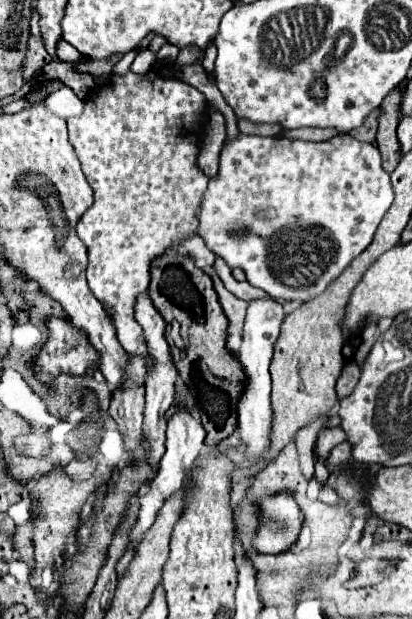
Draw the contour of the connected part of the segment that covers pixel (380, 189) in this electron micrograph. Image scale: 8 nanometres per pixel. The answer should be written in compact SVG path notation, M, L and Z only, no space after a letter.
M239 134L237 140L225 144L223 150L221 150L219 174L217 174L217 178L209 180L209 188L207 188L207 192L203 196L203 202L201 202L197 234L201 238L205 238L205 244L217 256L221 256L229 264L229 268L243 268L245 274L247 274L247 282L251 286L257 286L257 288L265 290L271 298L307 302L307 300L323 294L323 290L327 290L327 286L351 264L351 260L357 258L371 244L371 240L375 236L375 230L377 230L383 214L389 210L391 202L393 202L393 190L391 190L389 174L383 170L379 150L373 144L359 142L359 140L351 138L349 134L337 134L337 136L333 136L331 140L325 140L325 142L303 142L303 140L287 140L287 138L281 138L281 136Z

